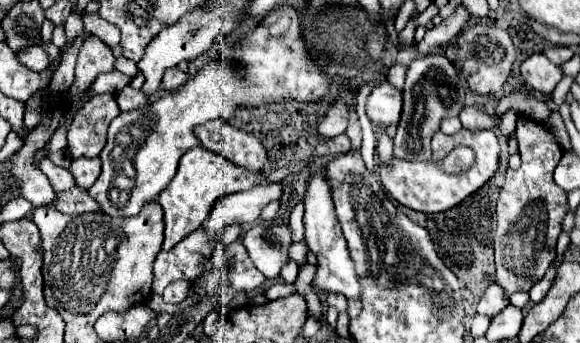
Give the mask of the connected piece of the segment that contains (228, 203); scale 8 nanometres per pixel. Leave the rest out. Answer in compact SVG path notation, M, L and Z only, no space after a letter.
M274 182L266 186L254 186L252 190L244 190L240 194L224 196L216 202L212 212L208 214L204 228L214 240L218 240L224 234L224 228L230 224L256 222L260 216L260 210L268 202L280 200L282 192L284 192L284 186L280 182Z

